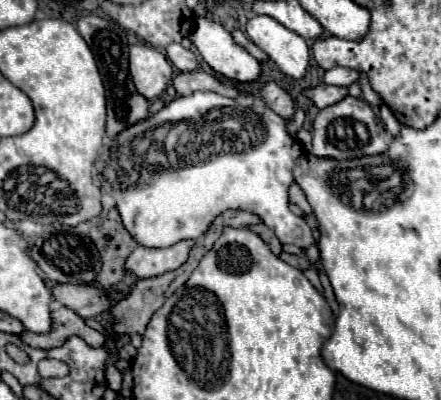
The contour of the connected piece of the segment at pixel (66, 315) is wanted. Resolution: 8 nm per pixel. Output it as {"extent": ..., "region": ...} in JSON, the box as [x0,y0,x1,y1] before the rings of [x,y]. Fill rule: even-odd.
{"extent":[21,306,105,348],"region":[[[57,306],[53,310],[53,330],[47,334],[33,334],[33,332],[23,332],[21,338],[33,348],[57,348],[63,346],[71,336],[81,336],[89,346],[99,348],[105,344],[105,336],[85,324],[85,320],[69,310],[67,306]]]}

